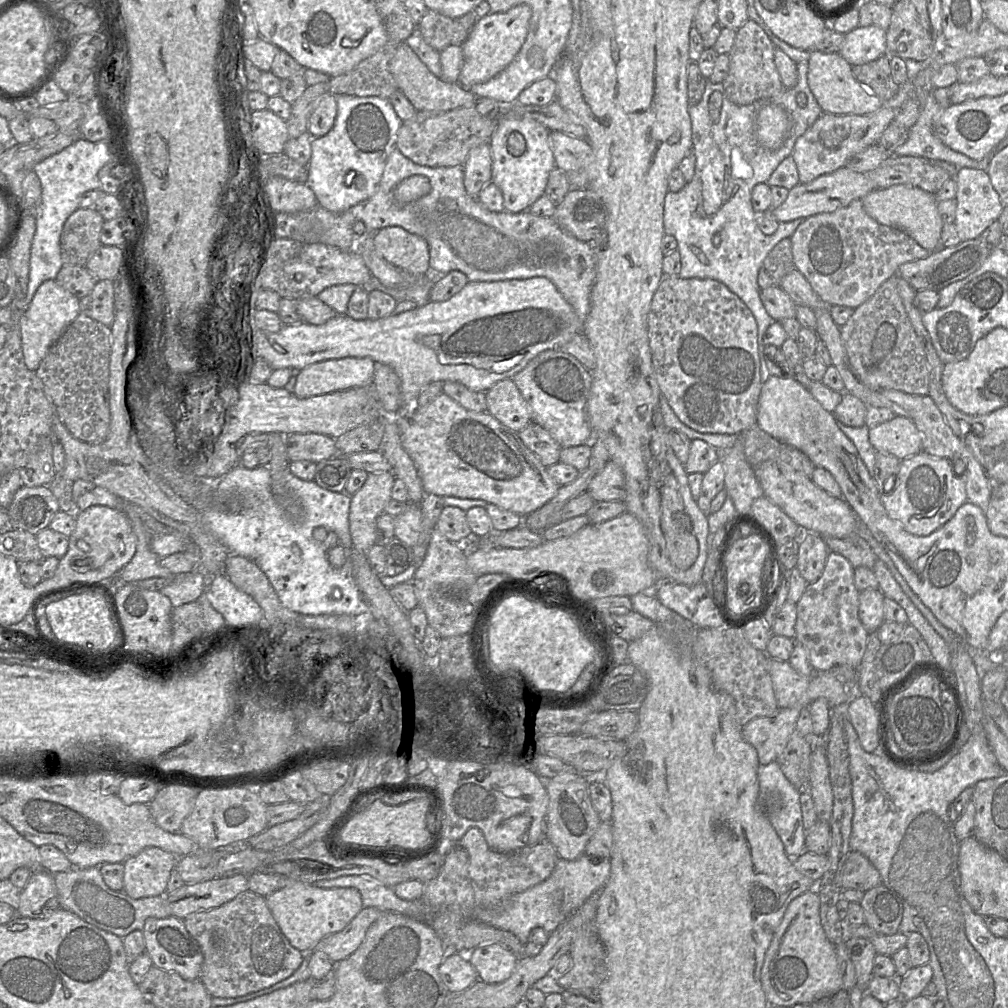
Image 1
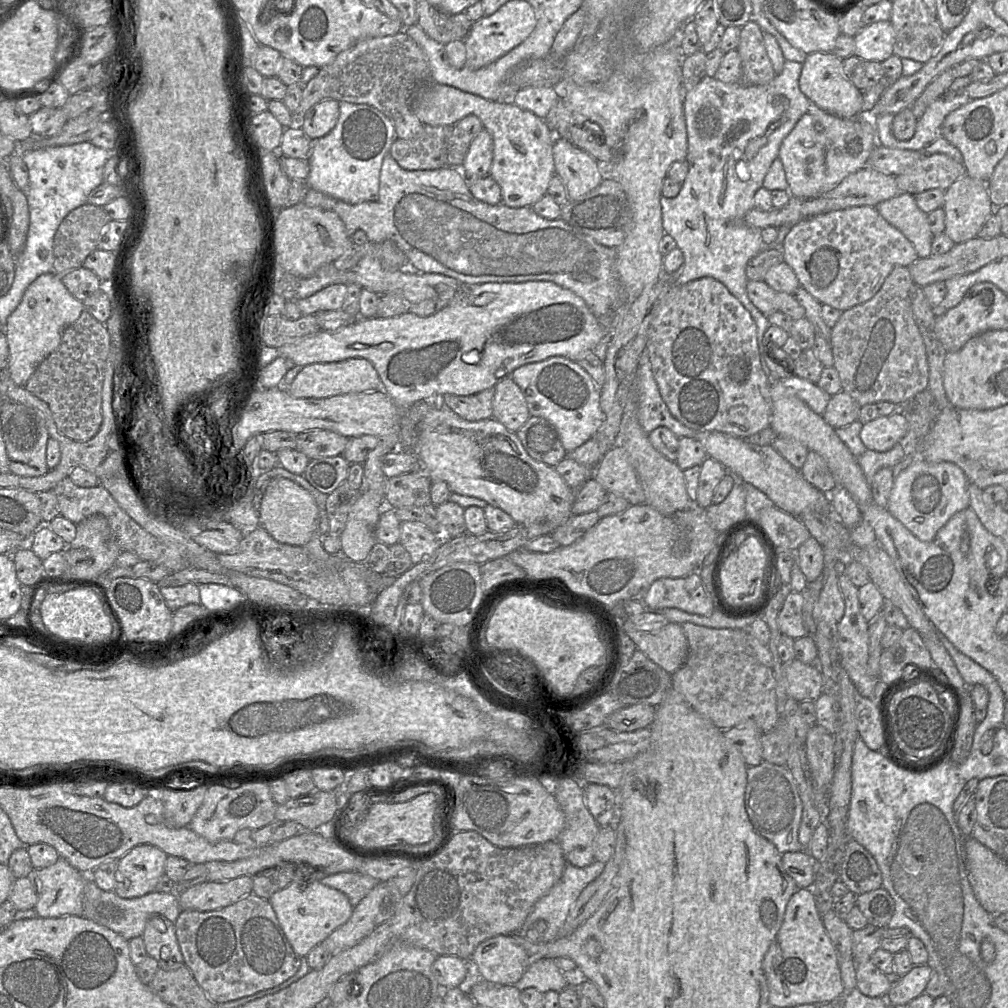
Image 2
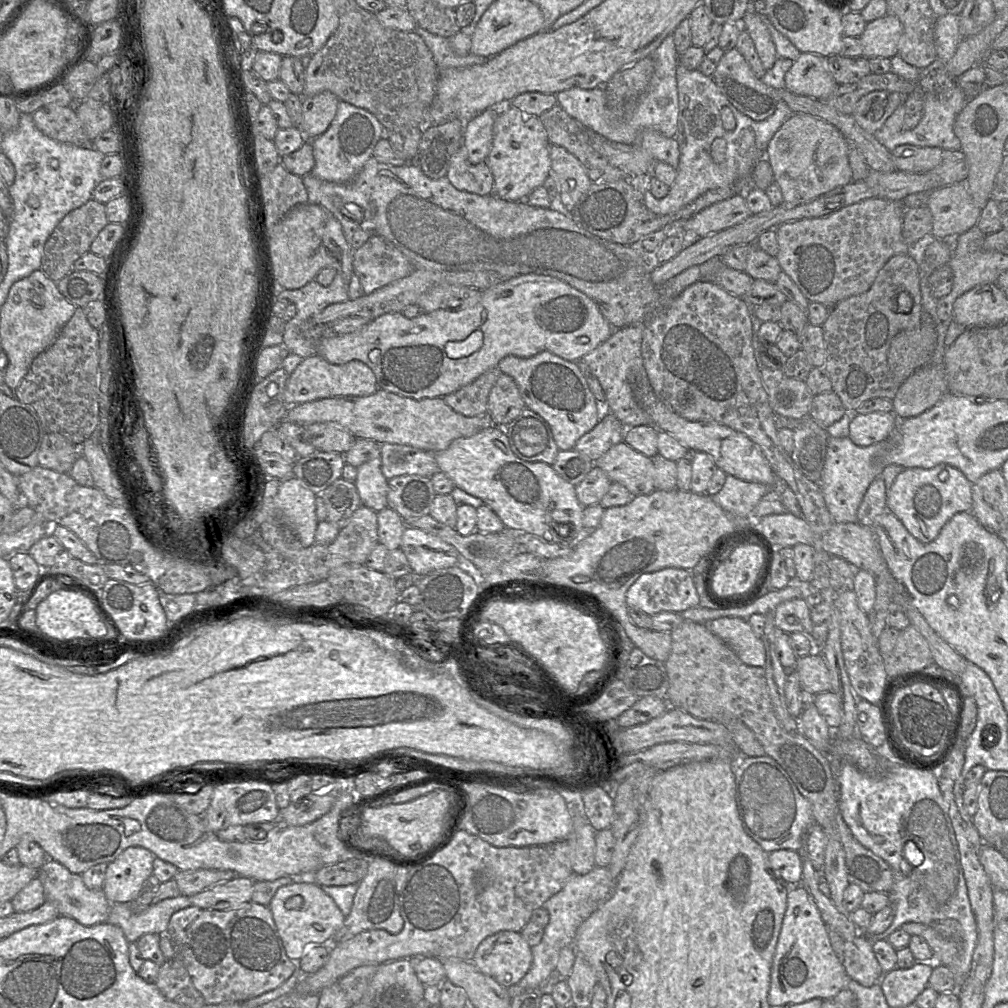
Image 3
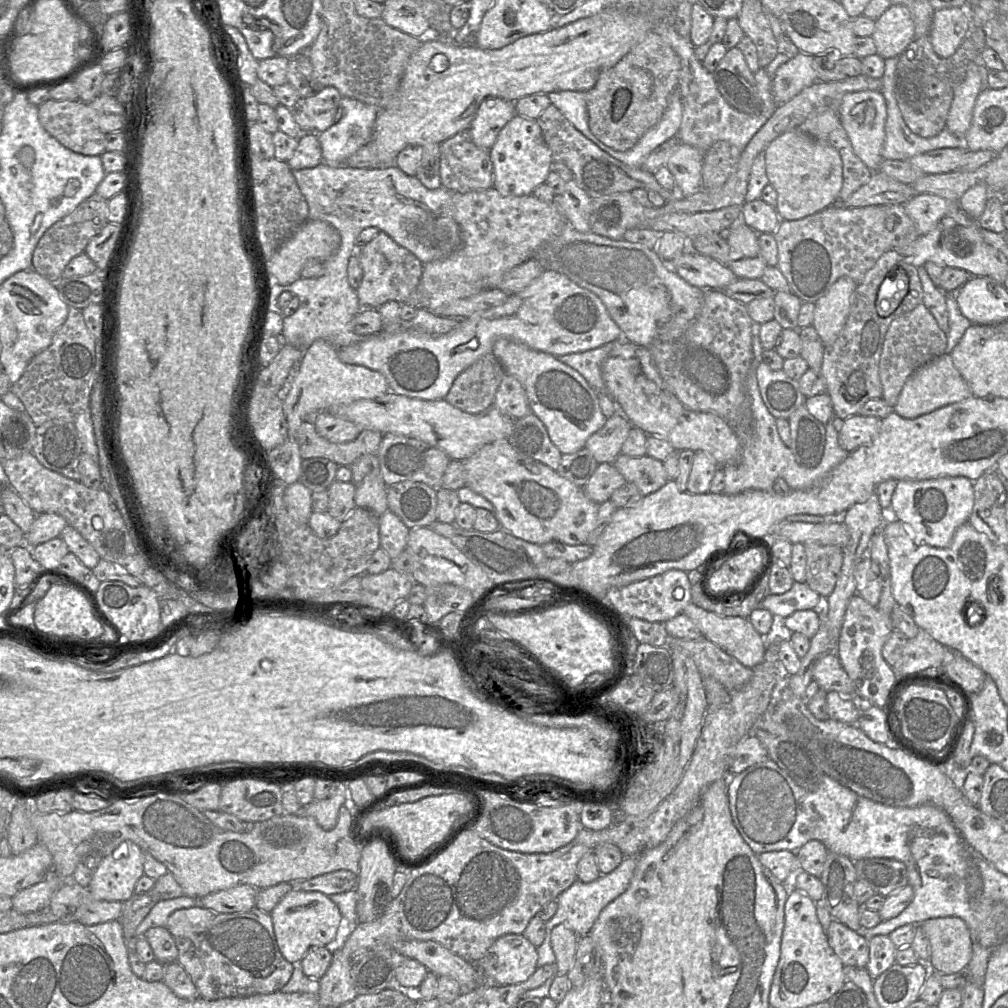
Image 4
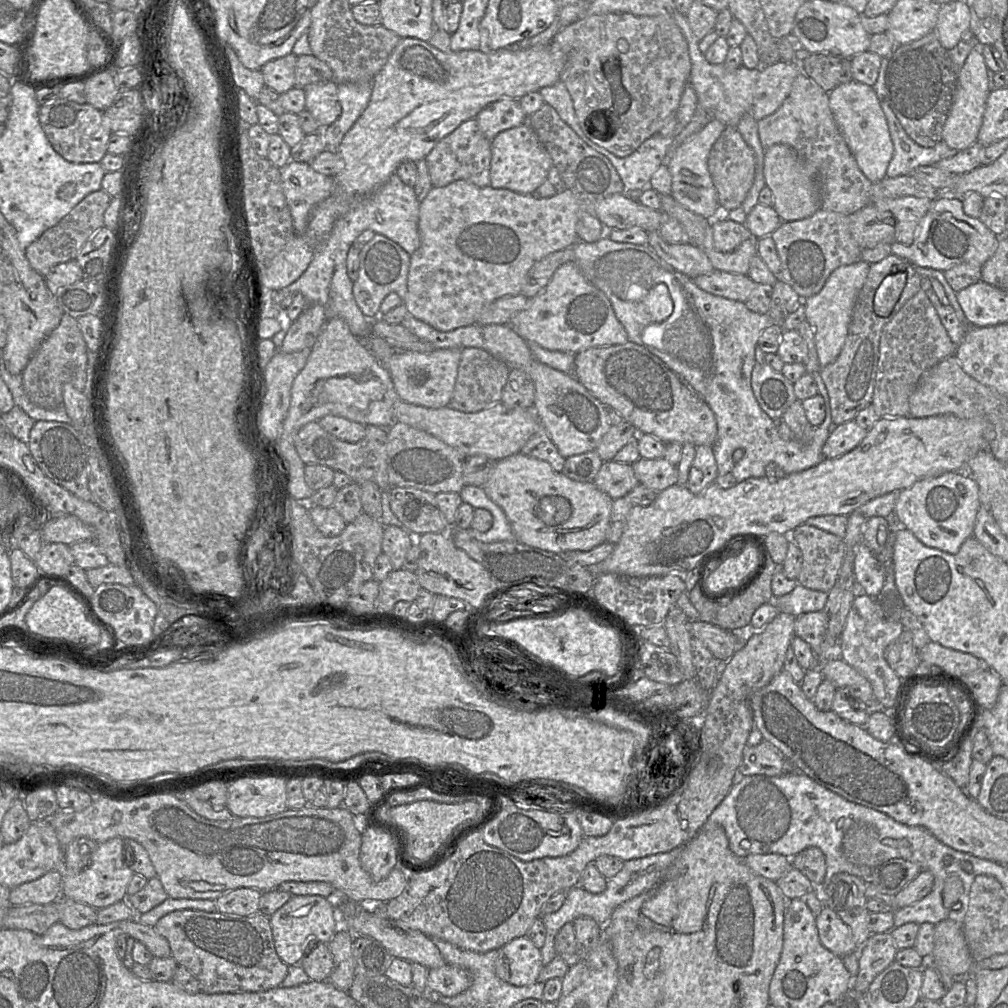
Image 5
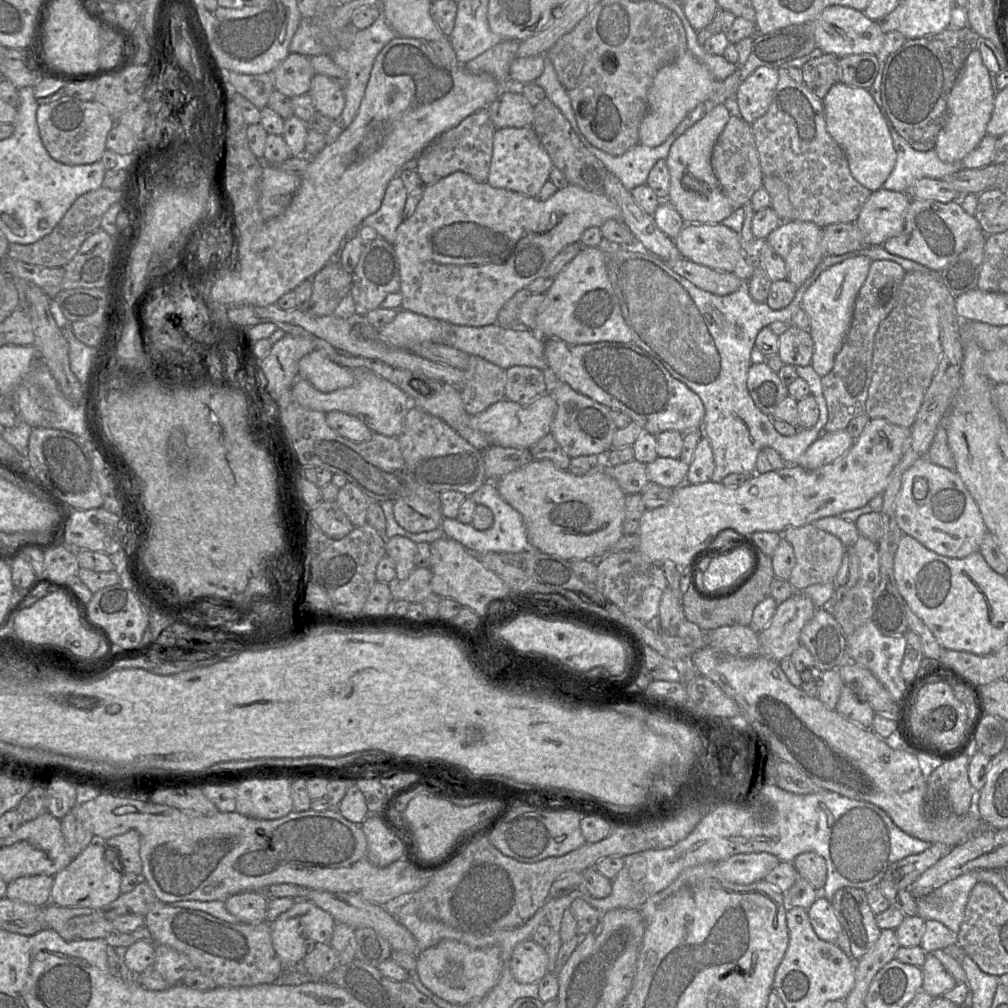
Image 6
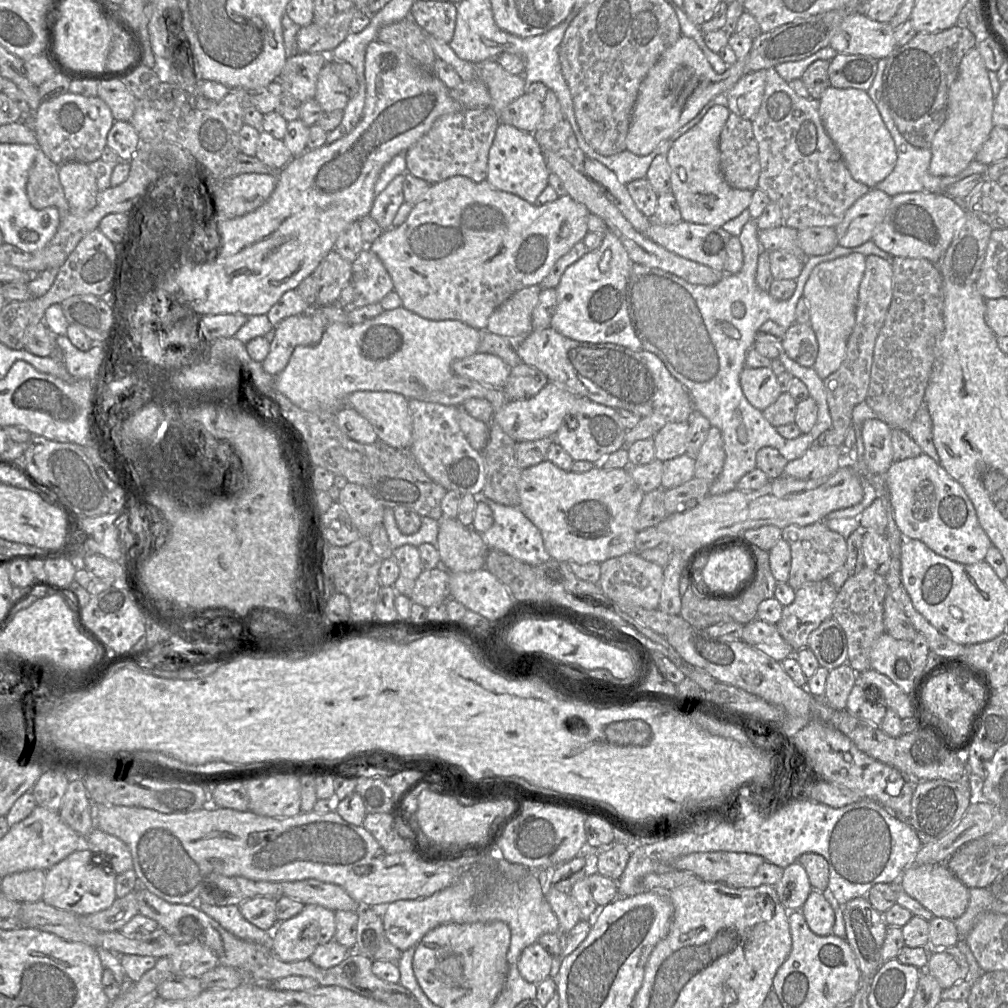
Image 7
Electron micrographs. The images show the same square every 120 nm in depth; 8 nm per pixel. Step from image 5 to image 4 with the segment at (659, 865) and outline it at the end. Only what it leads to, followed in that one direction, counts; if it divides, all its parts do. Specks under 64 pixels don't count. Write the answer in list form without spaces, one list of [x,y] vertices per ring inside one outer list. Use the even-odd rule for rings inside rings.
[[[624,857],[621,864],[612,872],[600,875],[596,880],[584,883],[577,879],[569,888],[563,891],[556,899],[558,908],[555,915],[545,922],[546,931],[543,943],[537,947],[537,967],[556,962],[556,956],[551,946],[551,933],[558,924],[565,924],[579,937],[587,935],[597,920],[600,912],[614,899],[624,893],[633,877],[637,865],[636,857]]]

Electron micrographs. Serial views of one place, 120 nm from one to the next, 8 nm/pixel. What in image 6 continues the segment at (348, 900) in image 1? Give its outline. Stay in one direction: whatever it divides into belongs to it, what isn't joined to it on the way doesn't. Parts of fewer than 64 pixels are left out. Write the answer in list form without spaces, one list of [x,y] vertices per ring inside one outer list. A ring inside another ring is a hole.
[[[307,899],[296,900],[292,908],[269,923],[272,946],[285,968],[300,965],[313,944],[329,943],[335,923],[328,912]]]

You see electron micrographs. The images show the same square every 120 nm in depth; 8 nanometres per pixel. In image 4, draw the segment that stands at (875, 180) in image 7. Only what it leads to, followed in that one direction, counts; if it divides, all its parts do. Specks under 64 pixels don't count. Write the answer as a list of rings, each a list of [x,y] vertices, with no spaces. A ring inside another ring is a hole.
[[[864,90],[847,93],[837,109],[841,124],[851,142],[854,153],[874,173],[882,161],[881,149],[885,139],[887,108],[880,91]]]

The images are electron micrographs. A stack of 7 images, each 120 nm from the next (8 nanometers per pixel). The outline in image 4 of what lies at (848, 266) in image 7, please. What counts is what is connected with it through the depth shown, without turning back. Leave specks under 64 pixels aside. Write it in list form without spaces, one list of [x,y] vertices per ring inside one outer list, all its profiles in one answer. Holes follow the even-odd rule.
[[[847,276],[840,277],[814,303],[812,326],[824,347],[833,344],[841,332],[849,314],[850,298],[857,285]]]

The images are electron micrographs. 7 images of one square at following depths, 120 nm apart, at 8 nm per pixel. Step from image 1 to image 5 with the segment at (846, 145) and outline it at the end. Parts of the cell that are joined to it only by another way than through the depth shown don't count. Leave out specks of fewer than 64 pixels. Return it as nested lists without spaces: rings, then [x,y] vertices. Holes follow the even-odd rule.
[[[775,144],[764,152],[764,179],[773,194],[773,208],[784,222],[811,217],[820,209],[819,186],[810,170],[793,149],[784,144]]]

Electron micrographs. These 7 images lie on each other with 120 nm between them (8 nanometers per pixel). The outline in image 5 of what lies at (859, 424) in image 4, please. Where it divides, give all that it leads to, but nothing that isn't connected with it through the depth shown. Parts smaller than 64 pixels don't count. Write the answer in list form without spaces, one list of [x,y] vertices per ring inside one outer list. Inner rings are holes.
[[[855,419],[838,425],[827,438],[822,448],[824,458],[840,457],[856,448],[868,431],[860,427]]]

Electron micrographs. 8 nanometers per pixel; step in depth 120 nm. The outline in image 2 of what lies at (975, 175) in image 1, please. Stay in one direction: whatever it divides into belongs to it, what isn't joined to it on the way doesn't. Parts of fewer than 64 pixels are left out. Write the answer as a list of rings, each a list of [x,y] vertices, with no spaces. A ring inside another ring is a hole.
[[[964,175],[945,191],[942,208],[945,212],[944,233],[959,244],[977,236],[995,207],[990,201],[986,182]]]

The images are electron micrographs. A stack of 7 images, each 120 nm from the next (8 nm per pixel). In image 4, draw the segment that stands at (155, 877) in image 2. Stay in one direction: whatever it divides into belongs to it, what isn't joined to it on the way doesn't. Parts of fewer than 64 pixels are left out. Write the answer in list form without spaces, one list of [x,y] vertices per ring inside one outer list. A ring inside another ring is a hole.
[[[125,840],[101,859],[85,889],[96,900],[123,903],[134,895],[135,885],[144,875],[143,863],[144,851],[134,842]]]

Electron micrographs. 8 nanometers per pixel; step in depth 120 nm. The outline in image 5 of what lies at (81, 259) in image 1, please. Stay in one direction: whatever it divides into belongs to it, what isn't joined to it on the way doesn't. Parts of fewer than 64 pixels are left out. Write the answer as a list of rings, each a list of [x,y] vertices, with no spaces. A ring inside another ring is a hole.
[[[103,189],[88,194],[57,225],[46,230],[25,250],[31,266],[42,276],[57,264],[76,259],[85,242],[101,227],[104,227],[104,213],[110,205],[112,196]]]

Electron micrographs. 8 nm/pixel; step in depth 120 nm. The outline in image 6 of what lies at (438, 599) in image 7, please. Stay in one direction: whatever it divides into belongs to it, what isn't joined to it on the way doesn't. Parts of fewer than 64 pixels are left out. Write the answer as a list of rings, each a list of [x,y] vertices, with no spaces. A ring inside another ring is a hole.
[[[415,568],[406,580],[397,580],[391,584],[392,599],[405,600],[408,603],[422,603],[433,593],[432,572],[429,568]]]

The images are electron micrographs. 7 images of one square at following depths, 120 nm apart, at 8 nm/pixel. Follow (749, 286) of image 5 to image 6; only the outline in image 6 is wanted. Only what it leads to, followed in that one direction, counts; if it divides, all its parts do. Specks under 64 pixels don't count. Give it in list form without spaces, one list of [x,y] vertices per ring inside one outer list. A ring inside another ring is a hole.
[[[685,258],[665,261],[665,263],[675,273],[687,279],[696,287],[719,296],[737,291],[743,281],[734,273],[718,271]]]

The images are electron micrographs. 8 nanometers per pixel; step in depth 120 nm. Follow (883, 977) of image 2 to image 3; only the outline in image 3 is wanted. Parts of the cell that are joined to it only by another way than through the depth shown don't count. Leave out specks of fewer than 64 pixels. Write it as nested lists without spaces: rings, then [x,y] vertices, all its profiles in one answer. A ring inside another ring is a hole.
[[[863,933],[845,941],[842,963],[848,978],[866,987],[879,983],[885,974],[875,957],[872,940]]]

